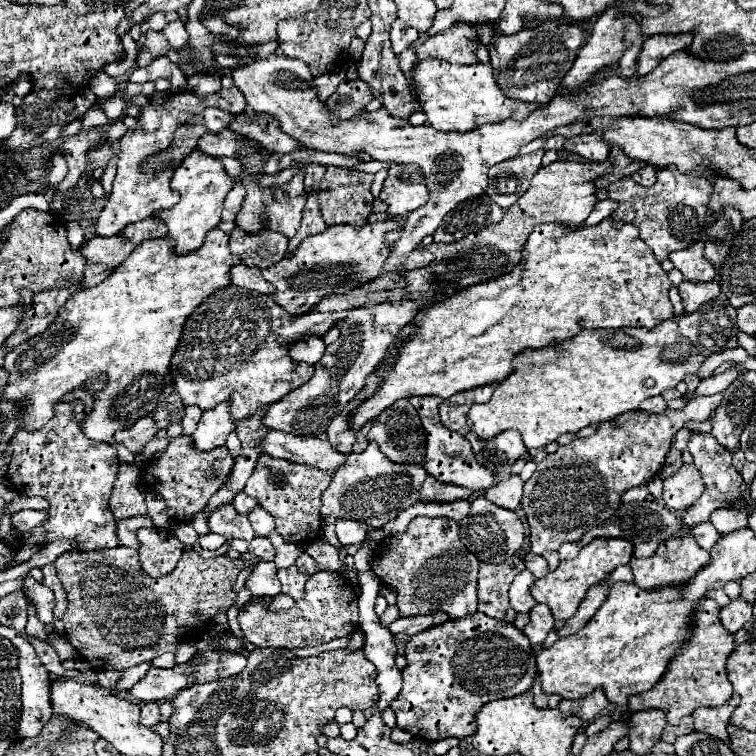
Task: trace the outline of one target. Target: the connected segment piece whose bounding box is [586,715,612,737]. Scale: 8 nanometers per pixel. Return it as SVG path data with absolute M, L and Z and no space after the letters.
M600 715L600 717L596 717L596 719L586 727L586 735L592 737L594 733L600 733L604 727L608 727L610 721L612 721L612 719L610 719L608 715Z

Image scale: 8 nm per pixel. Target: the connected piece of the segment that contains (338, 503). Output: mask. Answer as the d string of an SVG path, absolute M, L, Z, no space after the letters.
M370 443L364 453L350 453L344 467L336 471L336 479L332 479L330 487L322 495L322 515L356 519L368 523L370 527L382 527L420 499L418 491L426 475L428 473L422 465L392 463L376 443Z

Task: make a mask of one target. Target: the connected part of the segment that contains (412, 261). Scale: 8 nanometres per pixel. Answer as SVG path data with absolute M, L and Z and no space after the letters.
M416 247L410 257L406 259L406 269L420 269L420 267L428 267L434 261L434 255L422 247Z

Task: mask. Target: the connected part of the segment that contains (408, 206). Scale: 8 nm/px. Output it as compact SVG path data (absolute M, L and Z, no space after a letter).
M392 165L380 191L380 199L388 205L388 213L396 217L406 217L410 211L422 207L428 195L424 171L416 165Z

